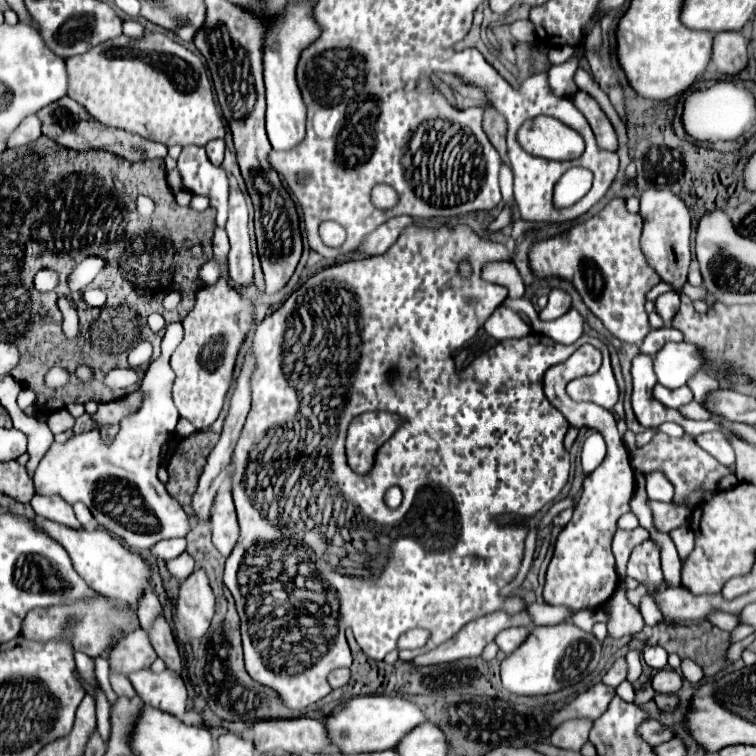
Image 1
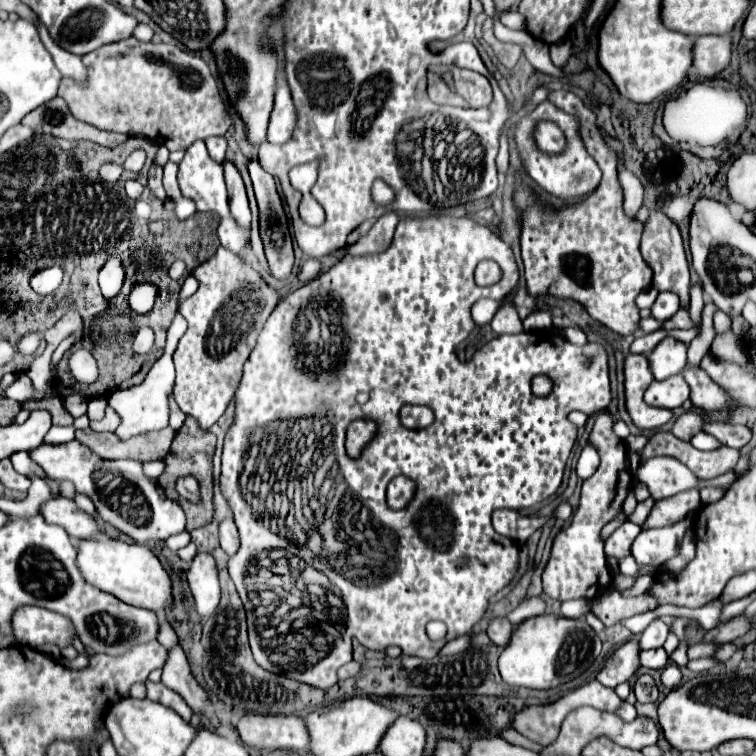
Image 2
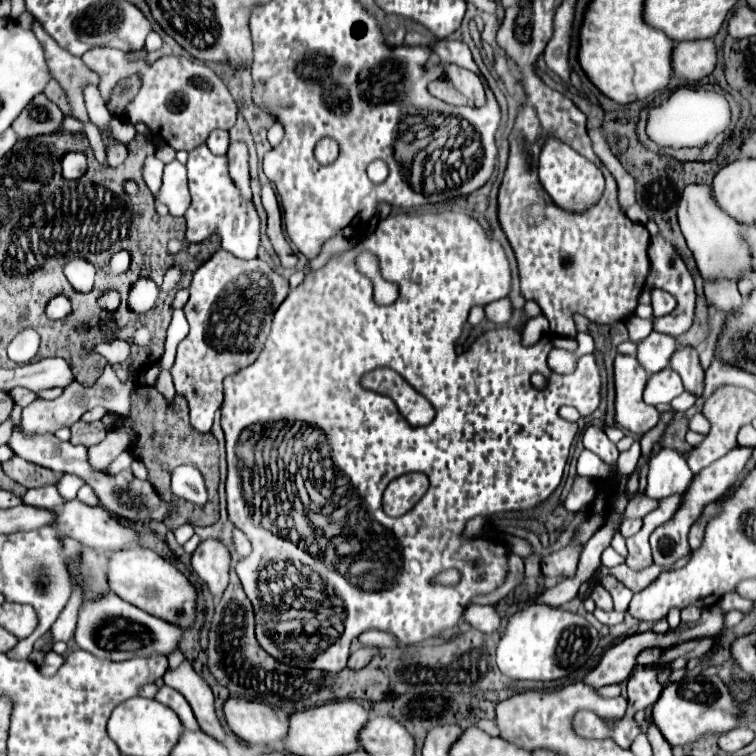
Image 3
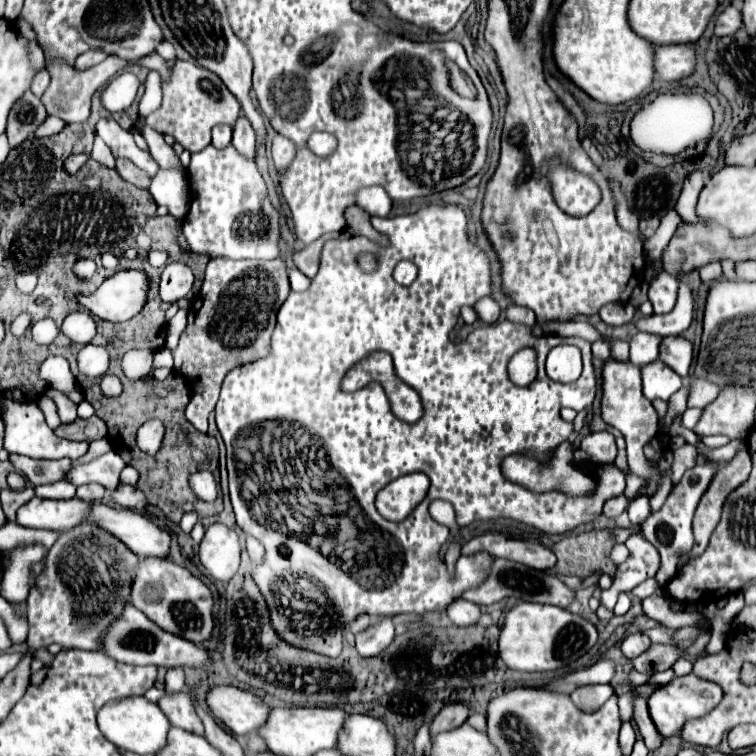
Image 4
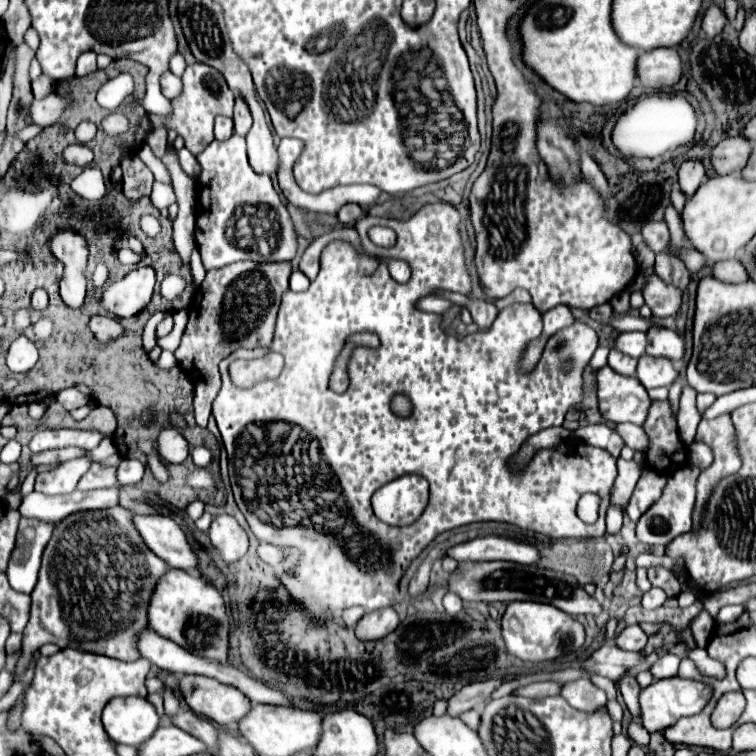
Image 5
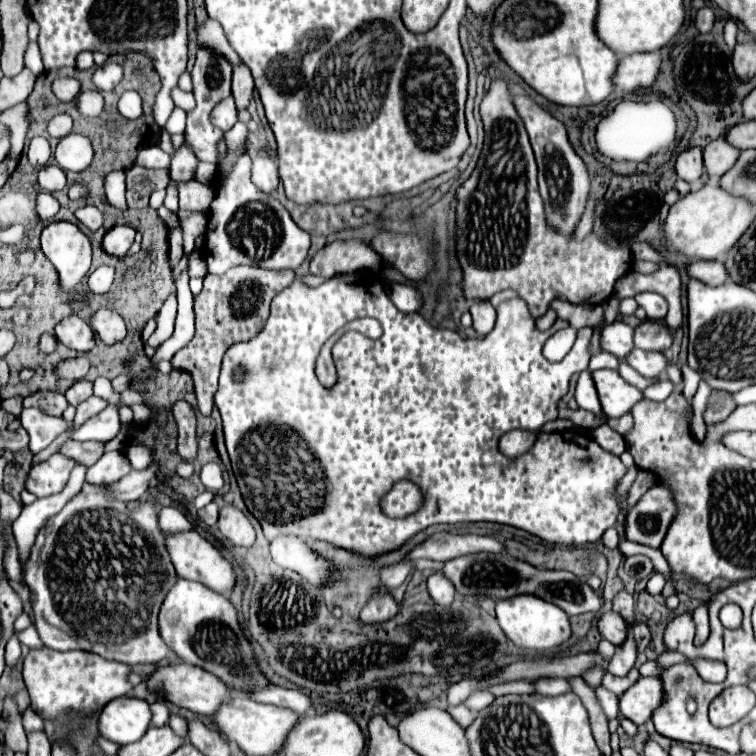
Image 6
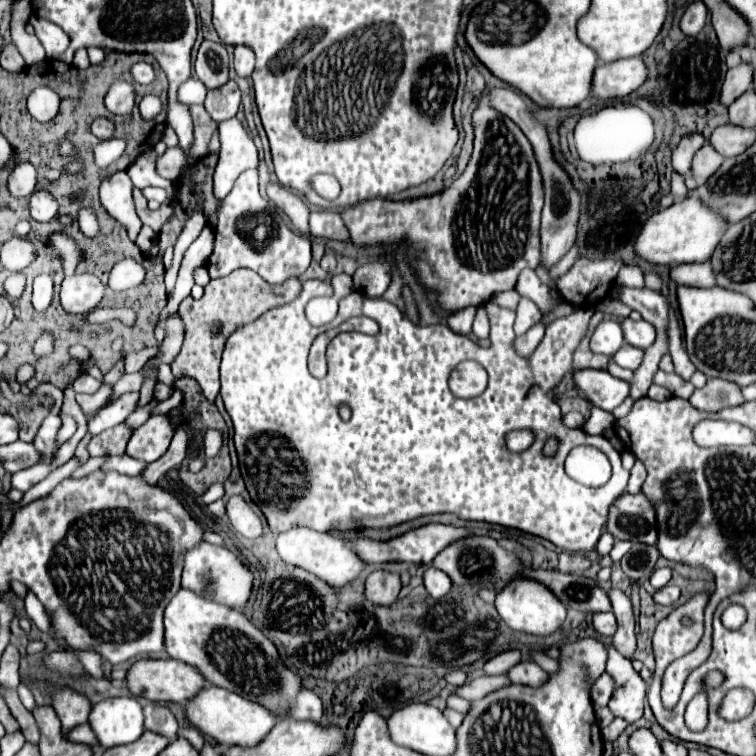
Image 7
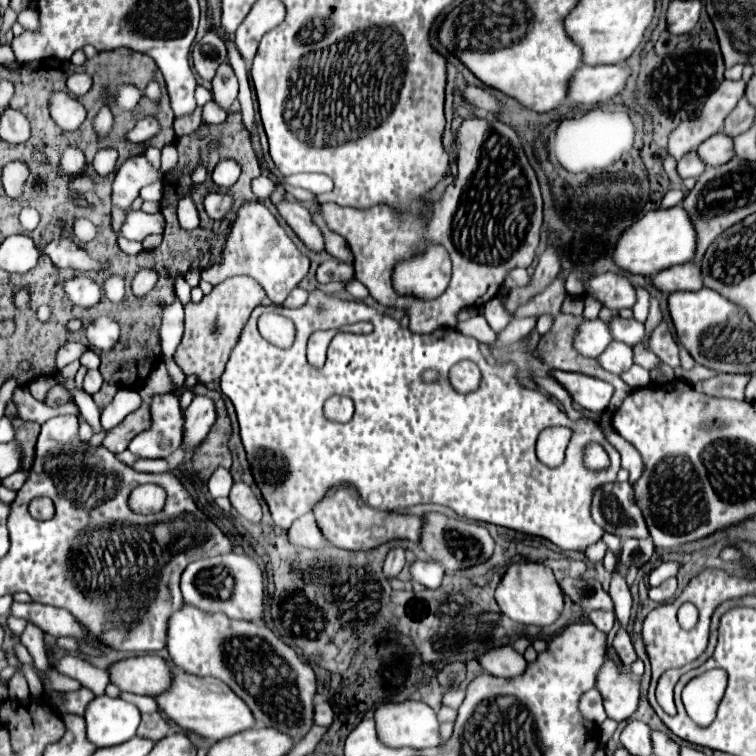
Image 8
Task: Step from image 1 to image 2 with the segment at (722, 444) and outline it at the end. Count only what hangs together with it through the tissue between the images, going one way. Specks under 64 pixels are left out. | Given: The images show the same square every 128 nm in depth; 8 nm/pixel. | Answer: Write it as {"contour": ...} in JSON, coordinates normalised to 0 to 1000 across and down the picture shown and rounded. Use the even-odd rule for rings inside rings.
{"contour":[[[923,571],[921,577],[915,577],[913,585],[923,595],[947,595],[952,590],[952,585],[942,574],[937,574],[937,571]]]}

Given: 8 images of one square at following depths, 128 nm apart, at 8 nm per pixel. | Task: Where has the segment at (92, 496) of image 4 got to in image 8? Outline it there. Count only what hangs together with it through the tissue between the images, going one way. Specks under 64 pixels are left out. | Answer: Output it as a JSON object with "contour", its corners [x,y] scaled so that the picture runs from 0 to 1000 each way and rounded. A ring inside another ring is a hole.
{"contour":[[[185,606],[175,619],[185,622],[185,624],[220,624],[220,622],[225,622],[225,614],[222,614],[222,608],[190,608],[190,606]]]}

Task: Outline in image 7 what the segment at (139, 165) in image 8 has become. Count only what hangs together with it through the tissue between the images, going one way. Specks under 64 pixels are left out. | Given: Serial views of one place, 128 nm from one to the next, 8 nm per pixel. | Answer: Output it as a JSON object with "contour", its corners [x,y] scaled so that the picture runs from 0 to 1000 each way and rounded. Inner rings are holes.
{"contour":[[[167,225],[151,228],[132,246],[132,267],[140,275],[140,280],[169,304],[169,315],[177,320],[188,302],[188,291],[177,278],[175,249],[177,243]]]}

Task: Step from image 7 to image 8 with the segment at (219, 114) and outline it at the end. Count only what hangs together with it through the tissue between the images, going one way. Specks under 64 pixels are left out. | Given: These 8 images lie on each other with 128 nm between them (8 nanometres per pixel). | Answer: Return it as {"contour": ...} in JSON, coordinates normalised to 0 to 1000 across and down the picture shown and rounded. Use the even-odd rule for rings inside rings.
{"contour":[[[302,82],[291,85],[291,90],[286,93],[286,101],[280,106],[280,124],[283,124],[286,138],[296,146],[304,146],[307,135],[312,132],[315,106],[312,106],[312,98]]]}

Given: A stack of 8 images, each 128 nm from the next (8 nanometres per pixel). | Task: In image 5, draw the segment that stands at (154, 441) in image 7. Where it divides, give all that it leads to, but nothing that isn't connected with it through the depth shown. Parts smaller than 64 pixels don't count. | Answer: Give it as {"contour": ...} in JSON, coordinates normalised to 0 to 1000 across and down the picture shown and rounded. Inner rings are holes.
{"contour":[[[161,608],[156,616],[156,640],[164,643],[177,643],[188,635],[190,627],[190,614],[183,608]]]}

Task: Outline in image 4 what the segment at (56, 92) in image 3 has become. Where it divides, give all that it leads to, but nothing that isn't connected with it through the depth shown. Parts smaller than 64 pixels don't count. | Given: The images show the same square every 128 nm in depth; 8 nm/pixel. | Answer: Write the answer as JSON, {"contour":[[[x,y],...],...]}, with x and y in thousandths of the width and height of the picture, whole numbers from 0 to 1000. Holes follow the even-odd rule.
{"contour":[[[53,93],[53,95],[45,101],[45,106],[42,106],[42,122],[45,122],[48,127],[56,127],[61,116],[63,116],[63,95],[61,95],[61,93]]]}

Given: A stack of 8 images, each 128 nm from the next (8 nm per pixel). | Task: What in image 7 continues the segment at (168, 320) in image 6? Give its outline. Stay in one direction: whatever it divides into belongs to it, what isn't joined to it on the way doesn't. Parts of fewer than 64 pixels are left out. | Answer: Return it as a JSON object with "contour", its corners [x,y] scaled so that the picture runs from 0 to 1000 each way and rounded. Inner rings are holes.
{"contour":[[[206,434],[206,455],[204,458],[193,459],[185,466],[175,466],[167,471],[167,492],[185,492],[188,484],[209,468],[212,450],[214,450],[214,437]],[[135,508],[135,513],[124,521],[101,521],[101,529],[108,537],[111,548],[116,548],[116,545],[124,545],[127,540],[132,540],[146,526],[146,521],[148,521],[148,513]]]}

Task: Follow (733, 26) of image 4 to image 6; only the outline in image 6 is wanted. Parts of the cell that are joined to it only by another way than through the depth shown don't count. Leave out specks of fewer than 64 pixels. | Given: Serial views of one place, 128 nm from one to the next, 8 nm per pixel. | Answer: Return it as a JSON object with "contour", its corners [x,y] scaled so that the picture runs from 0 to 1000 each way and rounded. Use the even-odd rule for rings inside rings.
{"contour":[[[937,8],[926,11],[926,13],[921,16],[921,26],[918,26],[918,34],[923,37],[923,42],[926,42],[926,45],[939,42],[942,32],[944,32],[944,16],[942,16],[942,11],[937,11]]]}

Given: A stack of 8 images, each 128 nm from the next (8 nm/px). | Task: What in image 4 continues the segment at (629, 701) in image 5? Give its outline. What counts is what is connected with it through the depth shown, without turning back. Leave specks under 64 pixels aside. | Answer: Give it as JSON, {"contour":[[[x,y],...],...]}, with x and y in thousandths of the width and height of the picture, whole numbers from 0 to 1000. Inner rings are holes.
{"contour":[[[839,918],[839,955],[844,960],[844,968],[852,979],[852,984],[860,992],[868,992],[873,987],[873,971],[868,968],[868,960],[862,958],[862,950],[860,950],[857,937],[854,937],[854,926],[844,918]]]}

